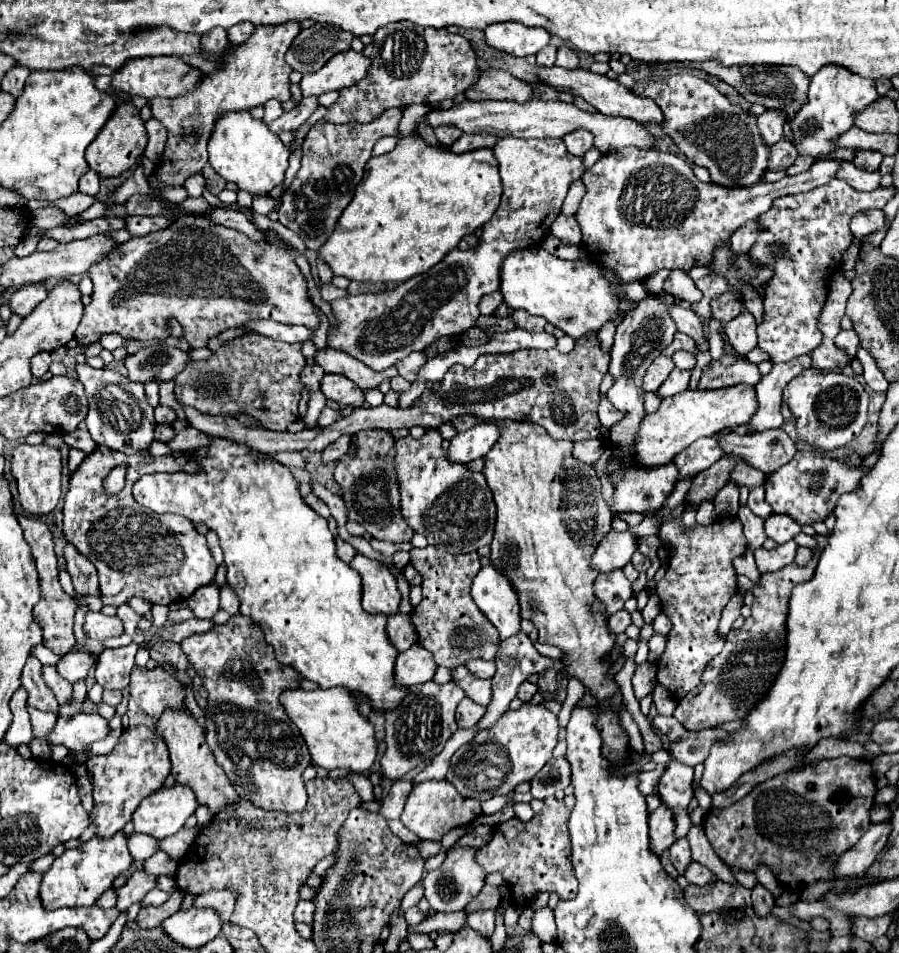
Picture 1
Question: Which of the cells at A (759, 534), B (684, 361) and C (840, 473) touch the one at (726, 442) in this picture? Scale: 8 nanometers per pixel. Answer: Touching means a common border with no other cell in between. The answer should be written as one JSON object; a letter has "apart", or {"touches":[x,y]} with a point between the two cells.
{"A":"apart","B":"apart","C":{"touches":[784,464]}}

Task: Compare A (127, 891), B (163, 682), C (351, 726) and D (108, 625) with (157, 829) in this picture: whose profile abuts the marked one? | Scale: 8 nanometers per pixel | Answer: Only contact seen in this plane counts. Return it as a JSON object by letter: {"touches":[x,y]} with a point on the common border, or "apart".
{"A":"apart","B":{"touches":[142,800]},"C":"apart","D":"apart"}

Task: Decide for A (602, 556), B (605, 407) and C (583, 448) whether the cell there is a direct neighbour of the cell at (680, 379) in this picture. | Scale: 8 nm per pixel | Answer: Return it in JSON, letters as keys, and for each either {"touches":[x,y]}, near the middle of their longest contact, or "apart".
{"A":"apart","B":"apart","C":"apart"}

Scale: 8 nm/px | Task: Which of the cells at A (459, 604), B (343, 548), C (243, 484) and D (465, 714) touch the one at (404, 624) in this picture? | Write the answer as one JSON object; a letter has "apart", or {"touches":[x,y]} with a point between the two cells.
{"A":{"touches":[414,629]},"B":"apart","C":{"touches":[388,637]},"D":"apart"}

